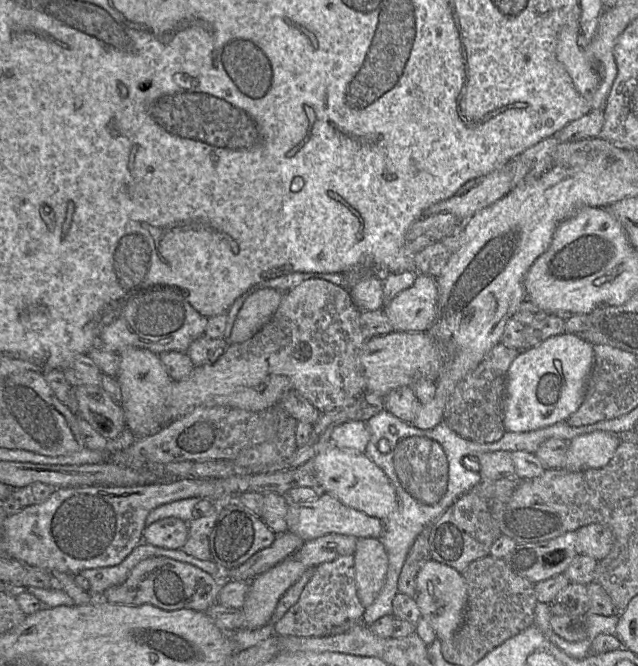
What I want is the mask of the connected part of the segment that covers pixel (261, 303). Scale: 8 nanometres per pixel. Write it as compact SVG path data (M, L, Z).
M273 288L250 294L238 312L228 342L241 343L253 337L272 318L283 294Z

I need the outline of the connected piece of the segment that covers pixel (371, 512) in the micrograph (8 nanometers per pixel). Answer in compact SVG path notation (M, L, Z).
M330 443L314 455L312 462L320 492L329 493L344 505L382 522L397 509L398 498L394 486L366 453L344 450Z

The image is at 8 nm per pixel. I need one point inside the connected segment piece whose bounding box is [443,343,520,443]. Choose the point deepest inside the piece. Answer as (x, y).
(474, 410)

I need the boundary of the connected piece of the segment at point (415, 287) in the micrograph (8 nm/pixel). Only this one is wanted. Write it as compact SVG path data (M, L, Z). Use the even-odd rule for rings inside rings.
M417 273L413 285L382 310L396 332L428 332L436 318L437 300L436 279Z

